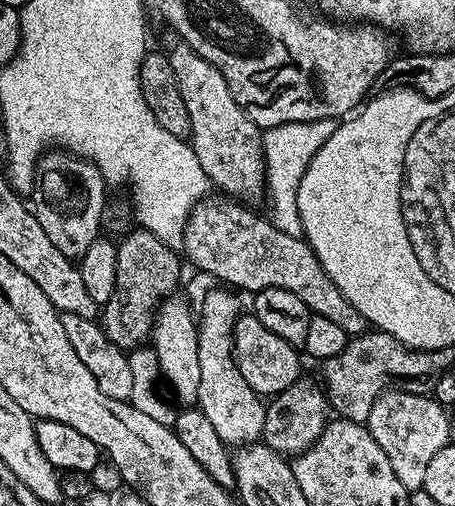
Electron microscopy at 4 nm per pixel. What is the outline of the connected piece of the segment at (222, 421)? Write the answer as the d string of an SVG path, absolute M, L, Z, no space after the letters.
M218 286L207 294L205 303L199 308L199 361L200 377L196 407L215 426L219 438L227 446L248 446L262 439L266 401L258 396L239 374L237 359L233 357L233 331L235 322L243 314L241 296L225 286Z

